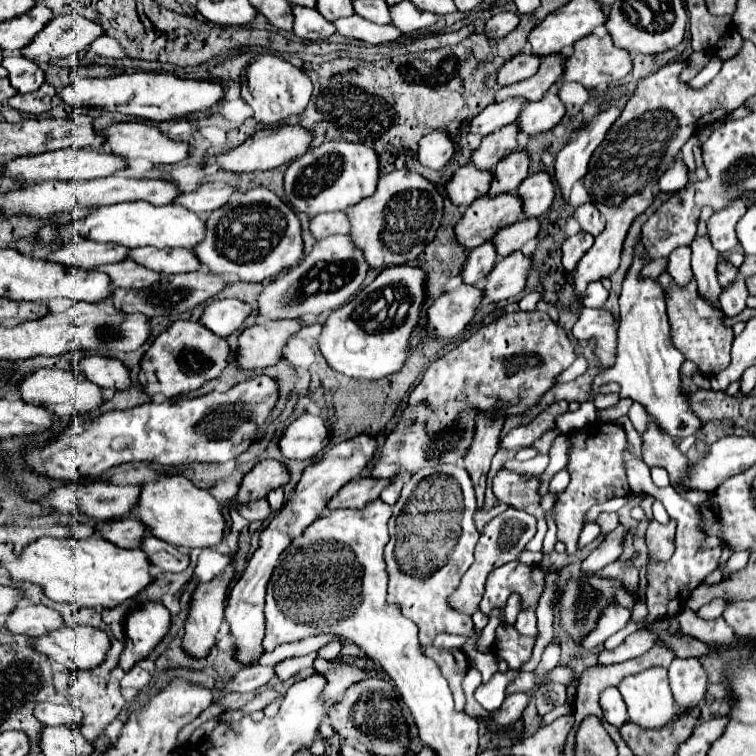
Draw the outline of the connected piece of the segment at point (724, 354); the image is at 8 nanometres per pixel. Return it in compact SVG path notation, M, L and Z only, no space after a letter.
M688 282L686 286L670 284L666 290L666 304L668 304L668 316L672 324L672 340L674 346L684 354L686 360L694 362L698 366L698 372L704 376L714 376L722 372L730 364L730 346L734 340L734 332L728 326L722 326L722 310L714 310L706 298L698 294L696 282Z

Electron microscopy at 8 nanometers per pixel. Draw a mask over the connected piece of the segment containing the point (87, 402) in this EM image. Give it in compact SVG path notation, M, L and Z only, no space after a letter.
M38 368L32 374L26 374L20 382L18 382L18 392L20 398L28 404L34 406L42 406L46 410L50 410L56 416L82 416L82 412L92 412L94 408L98 408L104 402L102 390L92 384L90 380L82 378L78 372L68 372L68 370L54 370L54 368Z

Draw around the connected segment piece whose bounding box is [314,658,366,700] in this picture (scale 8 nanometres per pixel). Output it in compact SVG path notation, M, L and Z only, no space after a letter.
M316 658L314 660L314 670L326 674L326 682L328 684L324 688L324 694L322 694L324 700L340 698L350 684L360 682L360 680L366 678L366 672L360 670L360 668L354 668L354 666L332 666L324 658Z

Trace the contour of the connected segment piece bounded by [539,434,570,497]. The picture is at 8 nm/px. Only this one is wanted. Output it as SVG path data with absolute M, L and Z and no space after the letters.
M561 434L554 440L550 451L549 458L550 462L546 470L542 475L539 476L540 480L540 488L539 494L543 497L549 488L550 481L553 476L563 469L568 462L568 453L570 451L570 444L568 442L568 438L566 438L565 434Z

